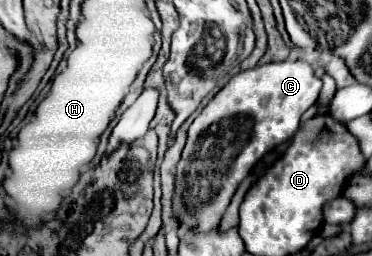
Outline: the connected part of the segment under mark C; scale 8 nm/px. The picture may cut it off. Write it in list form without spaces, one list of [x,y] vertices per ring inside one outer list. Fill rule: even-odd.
[[[298,59],[298,61],[274,61],[274,63],[258,65],[258,67],[254,67],[254,69],[248,69],[248,71],[242,71],[242,73],[234,75],[234,77],[226,83],[226,87],[224,87],[220,93],[216,93],[214,99],[202,109],[202,113],[194,119],[194,123],[192,123],[190,129],[188,129],[188,141],[186,141],[186,147],[184,147],[184,151],[182,151],[182,159],[180,159],[178,169],[176,169],[176,197],[178,197],[178,201],[180,201],[178,207],[176,207],[176,217],[180,219],[182,229],[200,227],[200,231],[210,231],[210,229],[214,229],[216,225],[220,225],[220,219],[222,219],[222,215],[224,215],[224,211],[226,211],[232,195],[236,193],[238,183],[250,173],[250,169],[256,165],[256,161],[262,159],[264,153],[268,153],[270,149],[274,149],[274,147],[280,145],[280,143],[286,143],[286,141],[296,133],[296,129],[298,129],[298,125],[300,125],[302,113],[318,99],[320,91],[322,91],[322,79],[318,79],[316,73],[314,73],[314,69],[312,69],[306,61],[300,61],[300,59]]]

